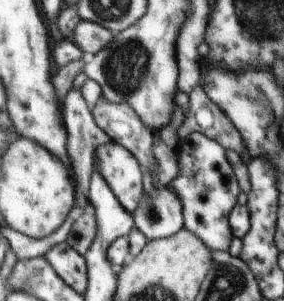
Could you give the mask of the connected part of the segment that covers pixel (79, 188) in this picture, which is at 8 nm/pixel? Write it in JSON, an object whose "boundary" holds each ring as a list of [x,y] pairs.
{"boundary":[[[72,87],[63,100],[63,119],[67,130],[67,149],[75,172],[76,184],[76,208],[81,211],[90,204],[88,201],[88,187],[95,166],[95,150],[98,146],[111,141],[110,136],[102,130],[93,119],[92,113],[80,89]]]}

